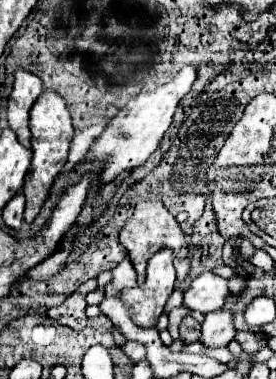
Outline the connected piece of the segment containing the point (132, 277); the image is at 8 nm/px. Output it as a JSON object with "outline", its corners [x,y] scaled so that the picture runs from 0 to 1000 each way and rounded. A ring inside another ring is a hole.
{"outline":[[[453,678],[438,689],[438,699],[417,699],[402,710],[402,720],[409,720],[409,736],[402,736],[402,747],[380,752],[380,778],[431,778],[438,763],[496,752],[496,726],[489,726],[489,710],[482,710],[467,678]]]}

